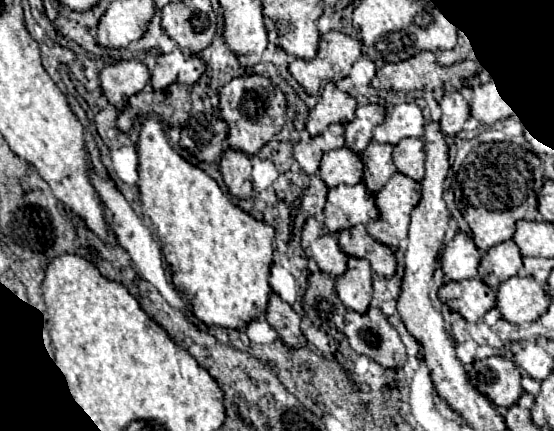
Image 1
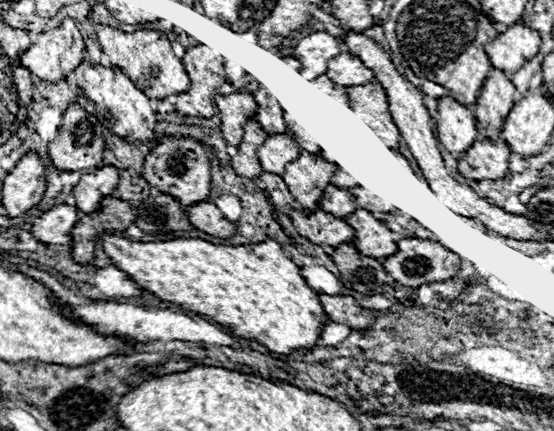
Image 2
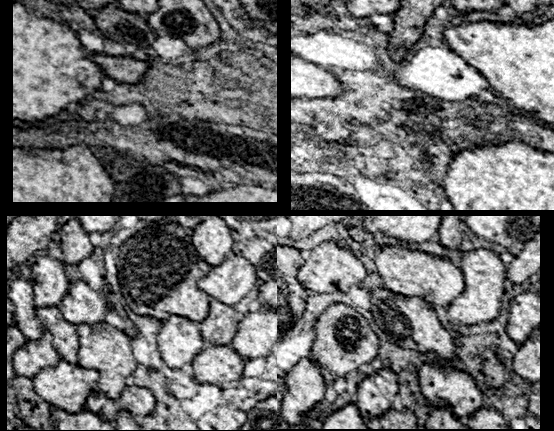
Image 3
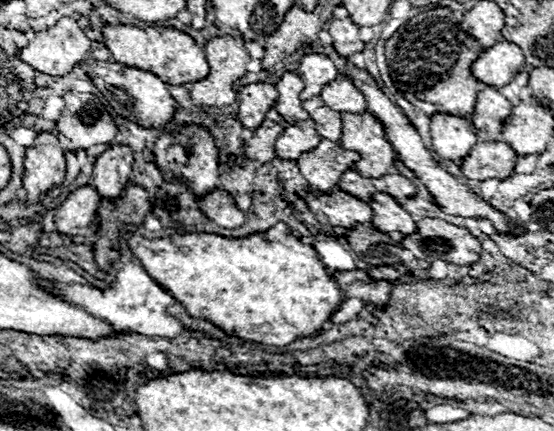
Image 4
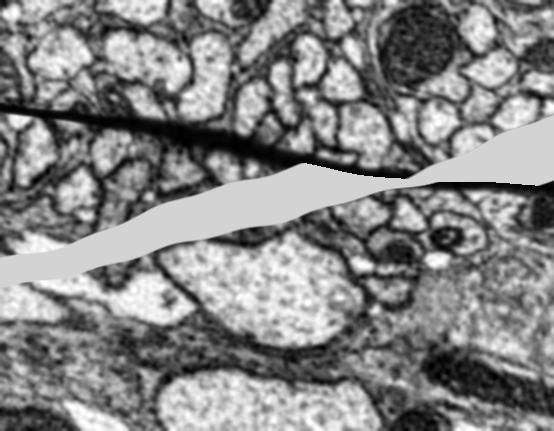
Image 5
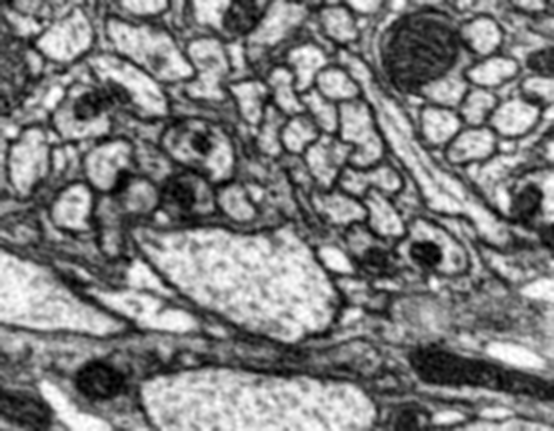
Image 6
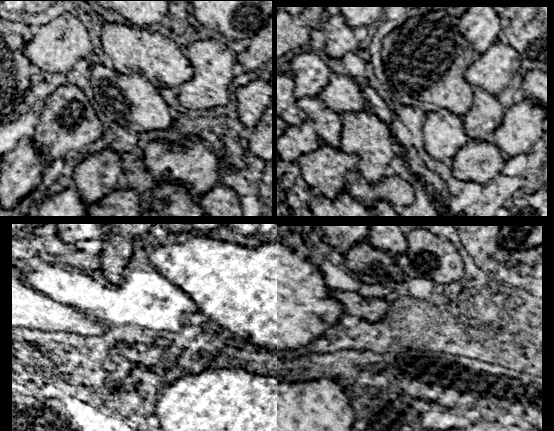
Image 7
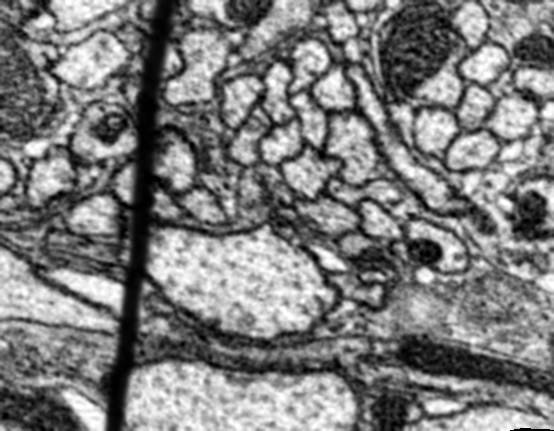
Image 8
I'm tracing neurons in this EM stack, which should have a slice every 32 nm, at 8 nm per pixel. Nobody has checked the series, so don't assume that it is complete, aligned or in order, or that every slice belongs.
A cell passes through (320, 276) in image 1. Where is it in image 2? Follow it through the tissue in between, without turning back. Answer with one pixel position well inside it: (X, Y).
(361, 275)

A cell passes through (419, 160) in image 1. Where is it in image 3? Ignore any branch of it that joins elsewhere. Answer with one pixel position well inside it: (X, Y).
(85, 306)

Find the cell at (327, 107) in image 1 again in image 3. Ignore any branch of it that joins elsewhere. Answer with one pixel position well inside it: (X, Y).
(526, 311)

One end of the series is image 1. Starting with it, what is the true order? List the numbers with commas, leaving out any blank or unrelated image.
1, 2, 6, 4, 8, 7, 5, 3

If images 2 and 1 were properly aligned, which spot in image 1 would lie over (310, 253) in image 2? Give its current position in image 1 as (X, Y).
(297, 261)

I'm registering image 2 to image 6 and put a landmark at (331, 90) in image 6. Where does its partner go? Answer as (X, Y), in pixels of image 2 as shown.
(342, 76)

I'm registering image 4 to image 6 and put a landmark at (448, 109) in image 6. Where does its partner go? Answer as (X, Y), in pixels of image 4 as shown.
(458, 119)

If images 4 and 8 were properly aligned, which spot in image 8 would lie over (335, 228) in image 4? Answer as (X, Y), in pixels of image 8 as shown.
(323, 233)

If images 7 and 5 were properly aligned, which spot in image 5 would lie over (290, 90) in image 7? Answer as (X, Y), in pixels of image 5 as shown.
(288, 79)

